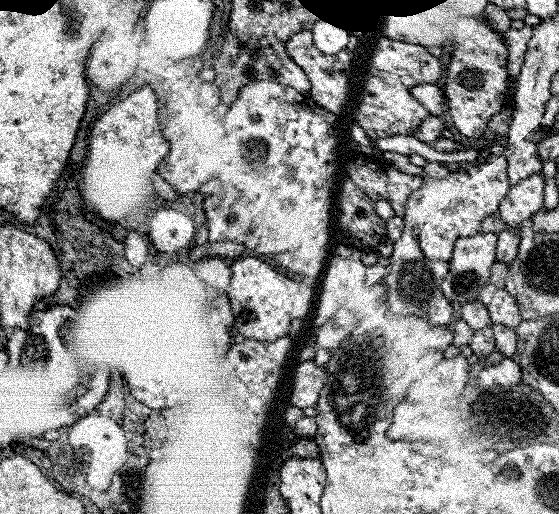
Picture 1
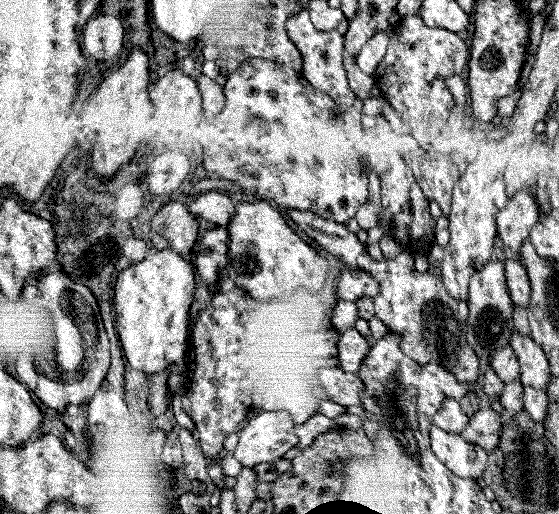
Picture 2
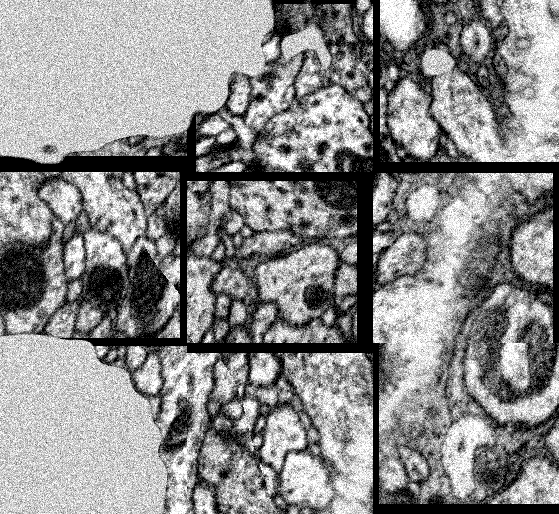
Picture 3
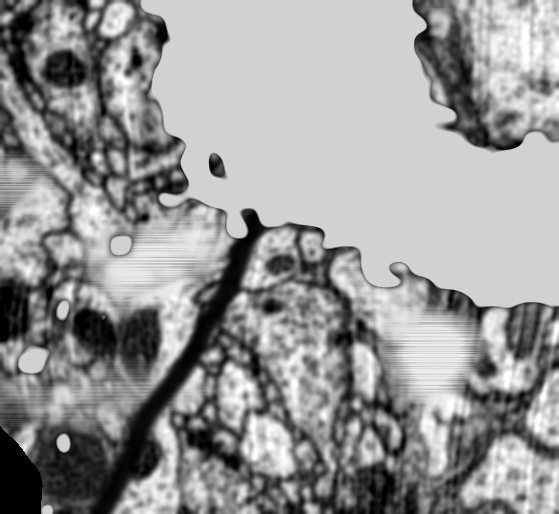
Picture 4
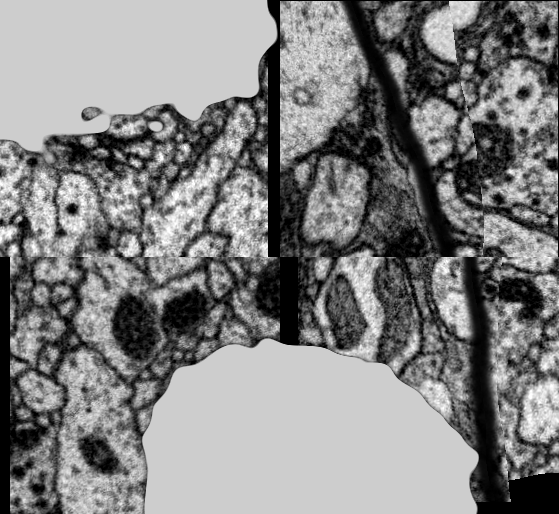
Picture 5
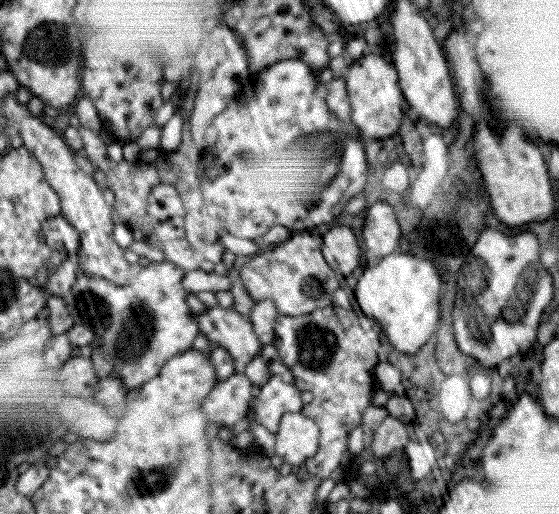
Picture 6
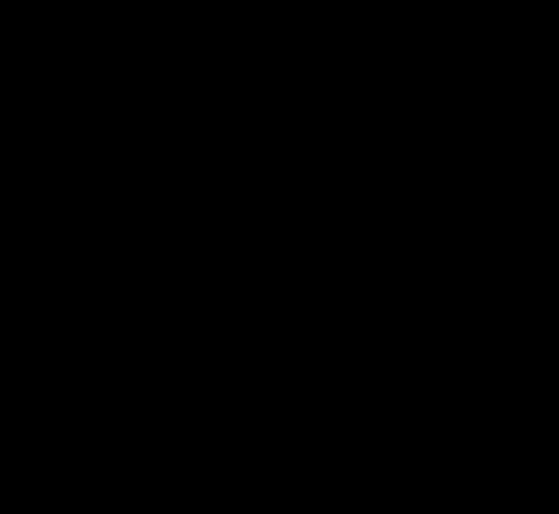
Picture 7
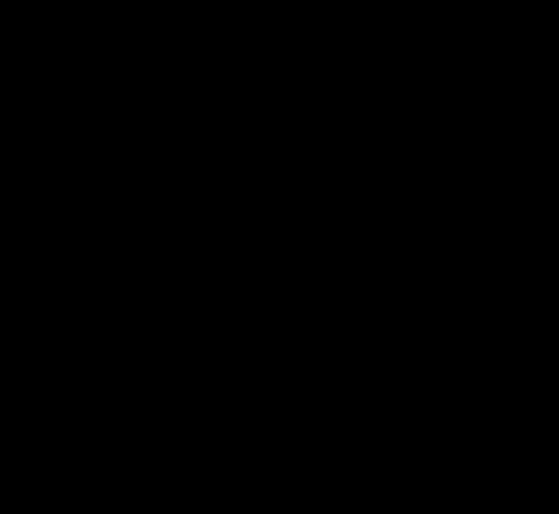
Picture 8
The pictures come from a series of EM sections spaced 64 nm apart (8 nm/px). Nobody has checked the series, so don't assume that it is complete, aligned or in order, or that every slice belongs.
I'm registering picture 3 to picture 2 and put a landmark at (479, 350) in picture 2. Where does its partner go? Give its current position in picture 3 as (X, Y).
(115, 304)

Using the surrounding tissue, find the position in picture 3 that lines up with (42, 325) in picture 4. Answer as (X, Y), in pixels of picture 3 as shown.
(55, 293)

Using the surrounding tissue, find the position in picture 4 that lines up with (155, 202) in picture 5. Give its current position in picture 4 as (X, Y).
(125, 217)

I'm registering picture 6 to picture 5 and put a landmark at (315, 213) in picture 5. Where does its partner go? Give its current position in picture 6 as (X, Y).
(546, 205)

